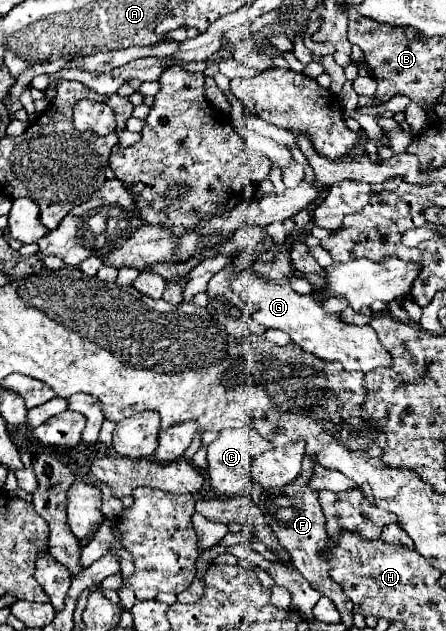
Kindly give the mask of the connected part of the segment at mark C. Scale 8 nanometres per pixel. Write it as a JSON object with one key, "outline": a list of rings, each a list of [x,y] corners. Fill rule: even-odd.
{"outline":[[[232,428],[232,430],[222,430],[220,436],[208,446],[208,476],[210,476],[210,486],[220,498],[230,498],[230,496],[248,496],[249,478],[252,480],[252,460],[260,454],[270,450],[272,444],[270,440],[262,438],[256,430],[252,428]]]}

